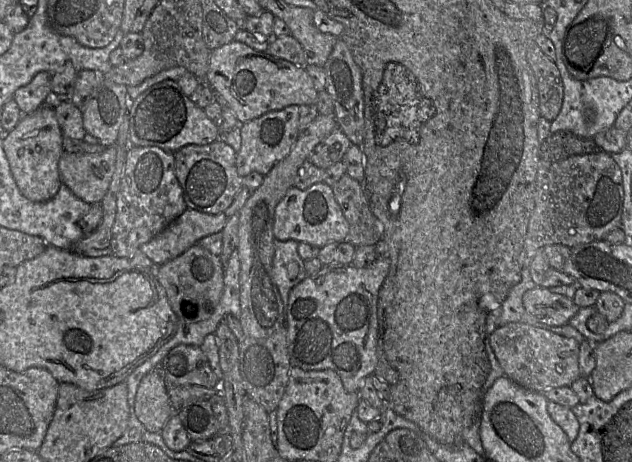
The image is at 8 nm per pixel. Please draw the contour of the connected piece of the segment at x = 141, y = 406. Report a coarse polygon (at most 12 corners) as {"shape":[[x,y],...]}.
{"shape":[[145,375],[134,413],[145,430],[160,433],[175,413],[164,377]]}

